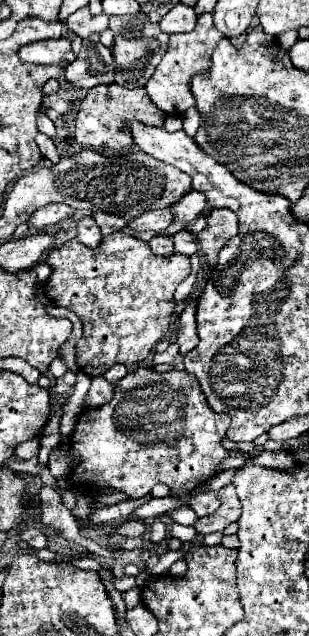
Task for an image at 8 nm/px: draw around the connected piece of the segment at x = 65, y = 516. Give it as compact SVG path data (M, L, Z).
M42 487L38 493L40 499L40 521L44 527L50 527L54 531L58 531L64 539L74 541L76 545L80 545L82 549L86 549L88 553L96 553L105 558L120 556L120 551L110 551L109 549L98 547L92 539L84 537L80 527L76 525L72 513L62 505L60 501L60 493L54 487Z

